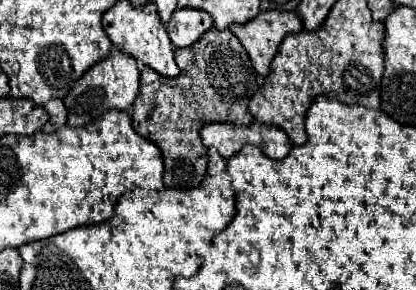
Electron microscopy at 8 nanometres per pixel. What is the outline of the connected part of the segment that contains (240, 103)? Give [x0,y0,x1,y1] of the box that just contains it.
[133,29,259,189]

